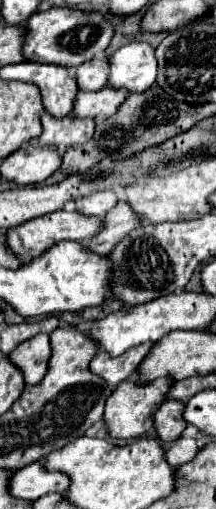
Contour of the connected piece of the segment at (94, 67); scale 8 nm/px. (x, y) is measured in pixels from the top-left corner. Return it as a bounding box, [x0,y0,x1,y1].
[77,57,109,91]

